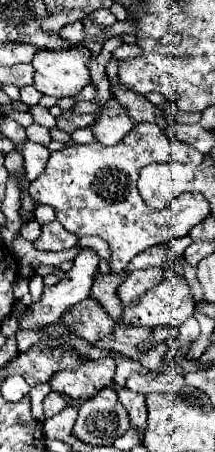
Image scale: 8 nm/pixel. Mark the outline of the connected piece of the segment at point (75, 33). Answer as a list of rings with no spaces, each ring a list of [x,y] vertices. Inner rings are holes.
[[[81,21],[65,25],[60,34],[70,44],[85,44],[86,36]]]

